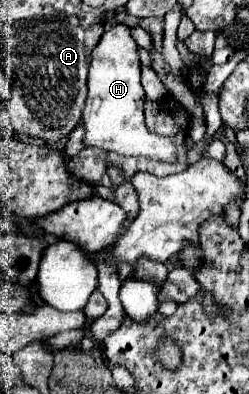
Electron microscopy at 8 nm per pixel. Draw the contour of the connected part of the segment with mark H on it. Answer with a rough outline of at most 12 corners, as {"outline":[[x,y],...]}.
{"outline":[[117,23],[93,49],[85,145],[175,161],[145,127],[139,45]]}

